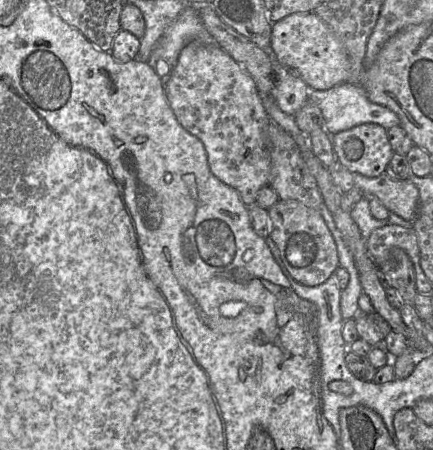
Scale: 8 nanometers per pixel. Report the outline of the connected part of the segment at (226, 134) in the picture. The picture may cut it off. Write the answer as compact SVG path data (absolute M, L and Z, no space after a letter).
M187 44L165 83L167 100L181 126L204 145L210 171L239 193L246 206L256 204L258 191L269 185L272 168L267 131L270 119L253 78L220 46Z

